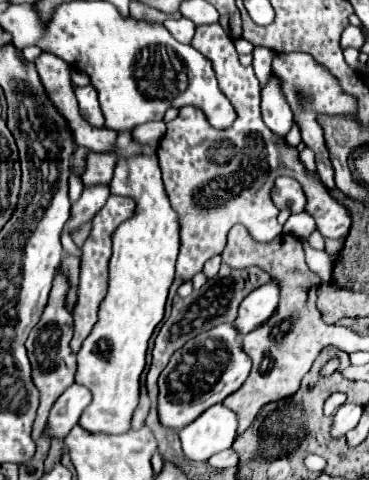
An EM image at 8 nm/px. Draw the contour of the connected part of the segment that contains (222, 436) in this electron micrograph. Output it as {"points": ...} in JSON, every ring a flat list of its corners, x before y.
{"points":[[223,404,205,410,197,420,179,430,183,452,189,460,209,460,209,456,231,448,237,434,237,414]]}

